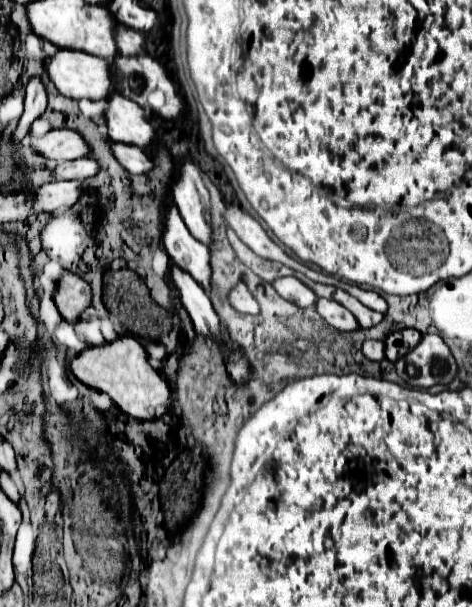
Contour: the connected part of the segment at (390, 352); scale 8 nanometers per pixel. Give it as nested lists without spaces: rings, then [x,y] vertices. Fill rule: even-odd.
[[[403,329],[403,331],[395,331],[393,335],[387,337],[385,345],[385,355],[389,361],[397,361],[399,357],[403,357],[405,353],[409,353],[411,349],[417,347],[417,343],[421,341],[421,333],[415,329]]]

